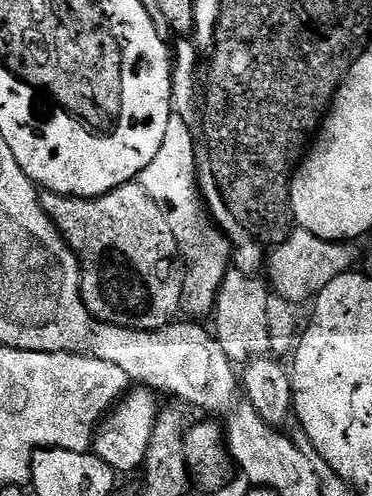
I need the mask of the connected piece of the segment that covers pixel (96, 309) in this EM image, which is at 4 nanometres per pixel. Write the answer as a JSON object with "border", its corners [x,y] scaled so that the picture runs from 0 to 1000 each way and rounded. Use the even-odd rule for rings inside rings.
{"border":[[[371,365],[341,367],[266,399],[188,399],[126,387],[113,393],[110,405],[116,425],[145,444],[151,460],[212,524],[212,579],[223,591],[223,611],[253,641],[349,665],[427,665],[473,647],[492,613],[497,530],[449,429]]]}

